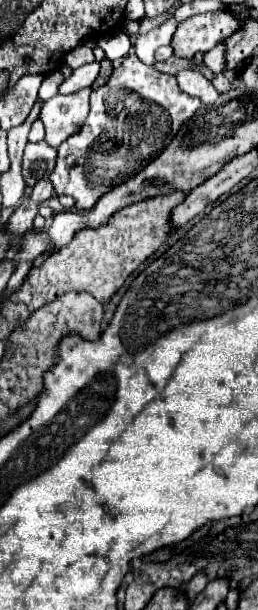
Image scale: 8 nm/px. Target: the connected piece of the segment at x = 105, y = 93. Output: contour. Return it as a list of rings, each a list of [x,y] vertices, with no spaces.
[[[130,54],[114,68],[110,80],[92,92],[90,104],[90,116],[80,132],[58,148],[58,162],[50,176],[56,194],[72,196],[78,210],[90,210],[102,194],[138,174],[168,146],[202,102],[182,92],[176,76],[162,74]]]

